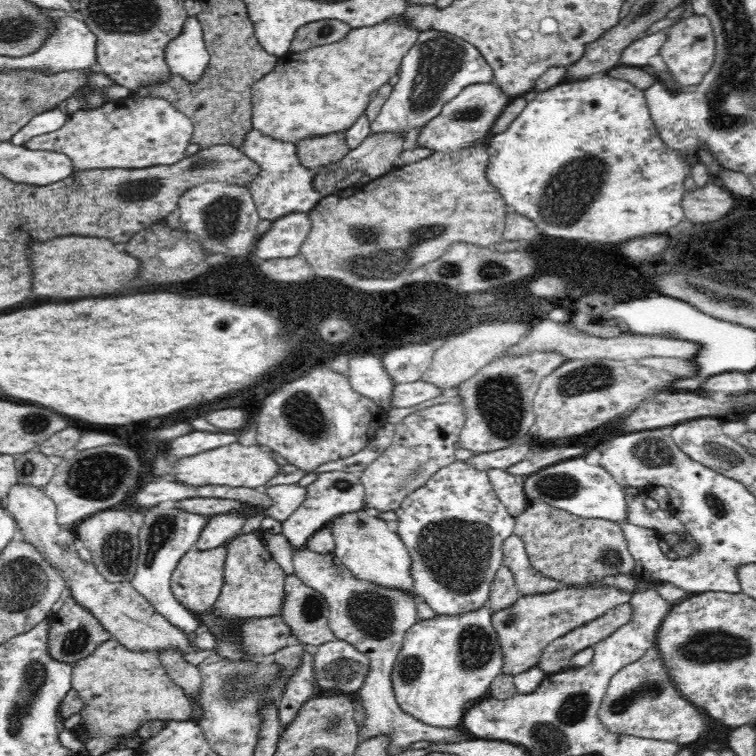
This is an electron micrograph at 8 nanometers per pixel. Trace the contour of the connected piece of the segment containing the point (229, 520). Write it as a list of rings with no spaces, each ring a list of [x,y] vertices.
[[[218,514],[210,518],[208,526],[203,528],[200,540],[195,546],[195,549],[201,552],[214,550],[232,538],[234,534],[240,532],[244,522],[247,520],[244,516],[236,514]]]

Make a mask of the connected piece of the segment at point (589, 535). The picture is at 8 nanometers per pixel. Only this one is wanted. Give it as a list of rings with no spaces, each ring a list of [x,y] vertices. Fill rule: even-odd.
[[[545,503],[528,506],[515,520],[514,532],[524,542],[531,565],[552,580],[567,586],[582,586],[601,582],[607,576],[635,571],[635,560],[628,551],[619,523],[581,518]]]

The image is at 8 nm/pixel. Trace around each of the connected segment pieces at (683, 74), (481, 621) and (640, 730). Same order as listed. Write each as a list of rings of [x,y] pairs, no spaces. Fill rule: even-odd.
[[[694,15],[682,19],[682,22],[678,24],[671,23],[669,27],[668,40],[659,50],[664,63],[674,75],[675,82],[684,84],[684,86],[700,84],[705,74],[713,68],[716,58],[716,35],[714,35],[714,27],[712,27],[710,19],[703,15]]]
[[[489,606],[486,607],[462,616],[440,615],[432,620],[419,620],[414,627],[406,631],[391,672],[392,691],[402,712],[425,725],[460,729],[465,712],[473,704],[488,697],[492,680],[503,673],[504,661],[497,632],[491,624],[492,612]]]
[[[657,647],[647,650],[640,660],[612,676],[598,712],[601,723],[612,732],[676,743],[696,740],[702,724],[706,724],[702,712],[698,712],[671,681]]]

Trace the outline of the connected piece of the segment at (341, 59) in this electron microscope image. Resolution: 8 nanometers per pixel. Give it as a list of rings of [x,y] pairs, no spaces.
[[[382,23],[352,29],[344,39],[333,44],[312,47],[279,57],[276,68],[252,85],[252,129],[271,139],[298,144],[308,138],[324,138],[330,134],[346,132],[360,115],[365,114],[368,103],[377,90],[398,75],[405,54],[418,42],[422,31],[401,25]]]

